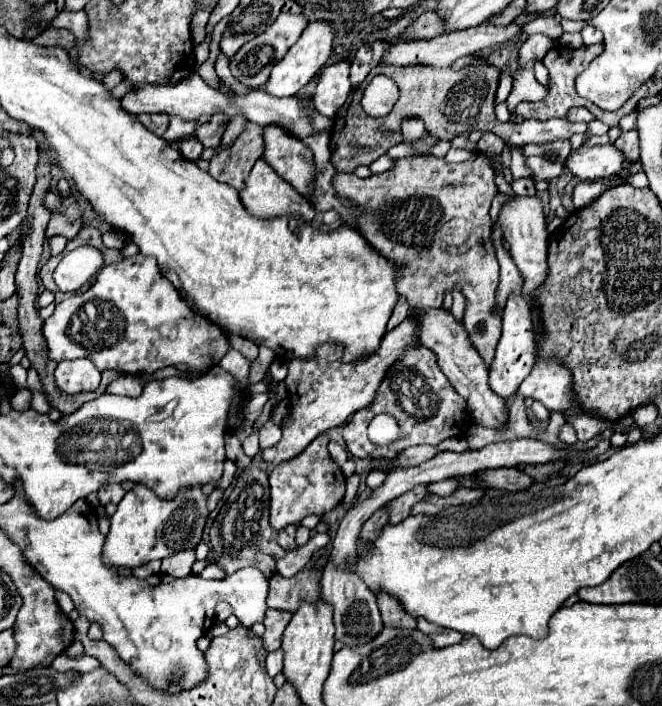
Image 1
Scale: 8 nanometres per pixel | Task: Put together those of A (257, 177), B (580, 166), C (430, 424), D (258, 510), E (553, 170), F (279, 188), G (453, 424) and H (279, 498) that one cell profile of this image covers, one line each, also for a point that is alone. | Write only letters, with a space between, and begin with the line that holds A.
A F
B
C G
D
E
H

